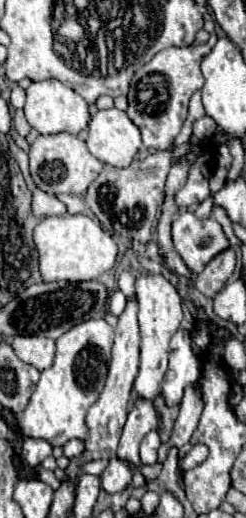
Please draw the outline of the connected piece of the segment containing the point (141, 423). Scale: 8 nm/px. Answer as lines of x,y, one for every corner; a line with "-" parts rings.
141,396
135,398
131,404
127,422
123,426
123,432
121,432
117,456
133,462
135,466
141,466
139,464
139,444
145,438
145,434
155,428
157,428
157,414
155,414
153,402

